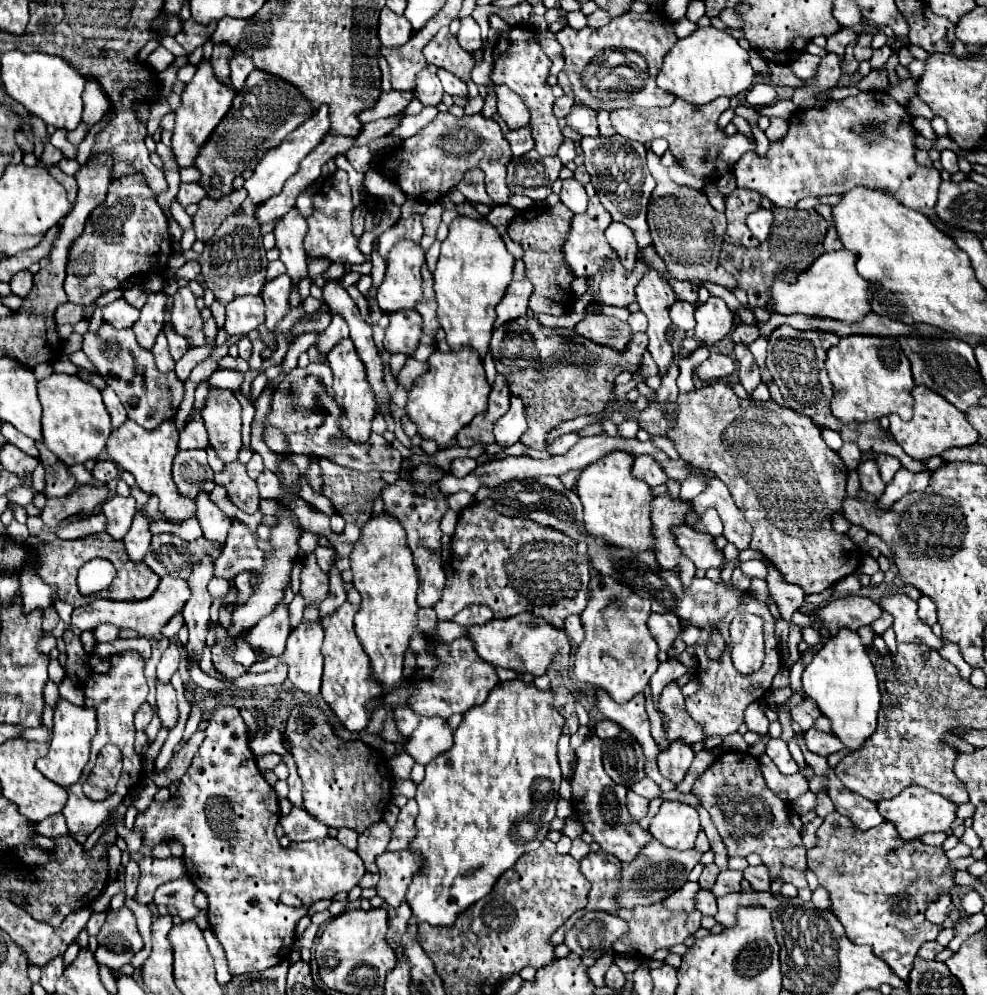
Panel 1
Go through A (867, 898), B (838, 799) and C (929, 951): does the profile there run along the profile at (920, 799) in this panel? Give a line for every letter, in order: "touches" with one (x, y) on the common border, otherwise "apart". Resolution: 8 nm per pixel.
A: touches (899, 833)
B: touches (879, 812)
C: apart

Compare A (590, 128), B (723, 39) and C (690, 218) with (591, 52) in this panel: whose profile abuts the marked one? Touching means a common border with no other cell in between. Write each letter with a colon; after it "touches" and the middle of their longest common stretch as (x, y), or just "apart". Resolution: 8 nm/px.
A: touches (587, 106)
B: touches (659, 71)
C: apart

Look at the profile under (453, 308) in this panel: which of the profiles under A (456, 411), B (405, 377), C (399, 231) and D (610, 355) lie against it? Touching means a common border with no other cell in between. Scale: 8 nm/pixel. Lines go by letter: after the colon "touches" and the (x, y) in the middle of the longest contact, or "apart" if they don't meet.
A: touches (472, 349)
B: apart
C: apart
D: touches (491, 336)

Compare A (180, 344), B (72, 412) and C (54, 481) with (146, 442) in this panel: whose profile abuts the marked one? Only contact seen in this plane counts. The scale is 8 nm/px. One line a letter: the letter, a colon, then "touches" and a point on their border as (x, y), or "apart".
A: apart
B: touches (107, 438)
C: apart

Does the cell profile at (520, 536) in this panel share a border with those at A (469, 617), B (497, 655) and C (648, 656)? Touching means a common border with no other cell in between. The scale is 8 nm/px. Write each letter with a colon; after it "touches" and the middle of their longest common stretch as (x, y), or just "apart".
A: touches (477, 604)
B: touches (533, 614)
C: touches (587, 593)

